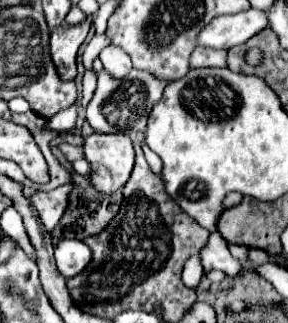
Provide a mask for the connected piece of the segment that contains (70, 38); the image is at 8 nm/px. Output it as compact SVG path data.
M84 19L80 25L52 29L50 57L56 63L60 79L70 81L76 77L76 53L88 35L88 29L90 29L90 19Z

